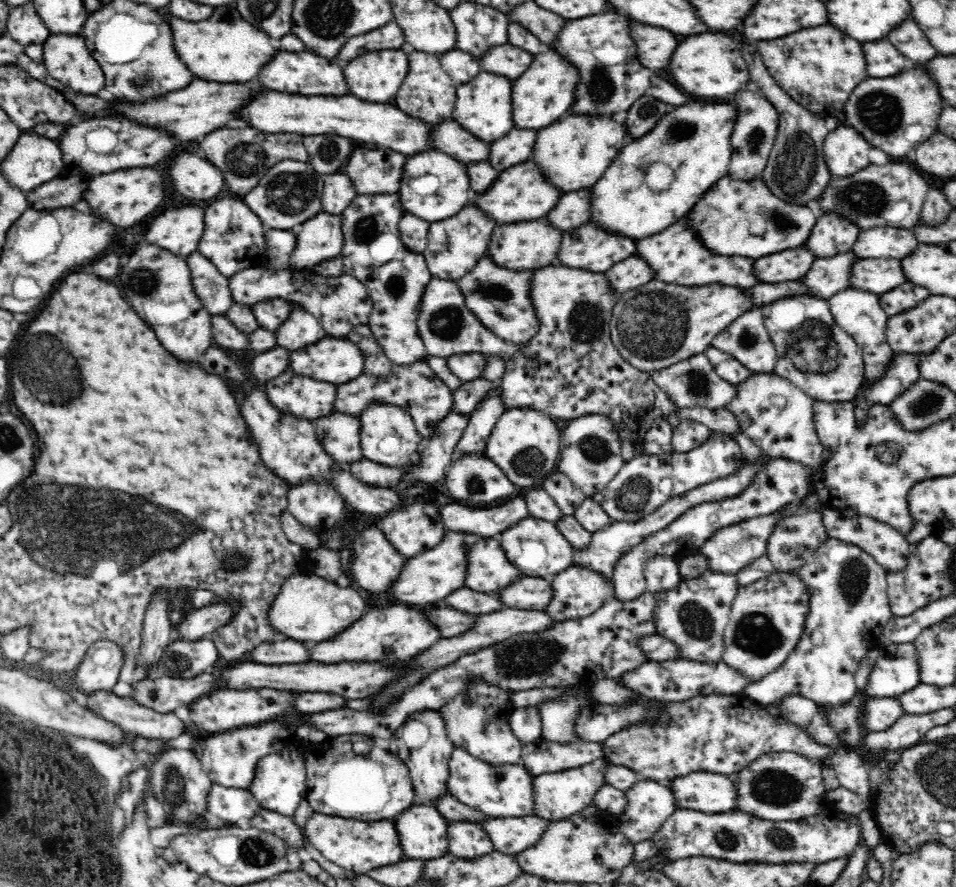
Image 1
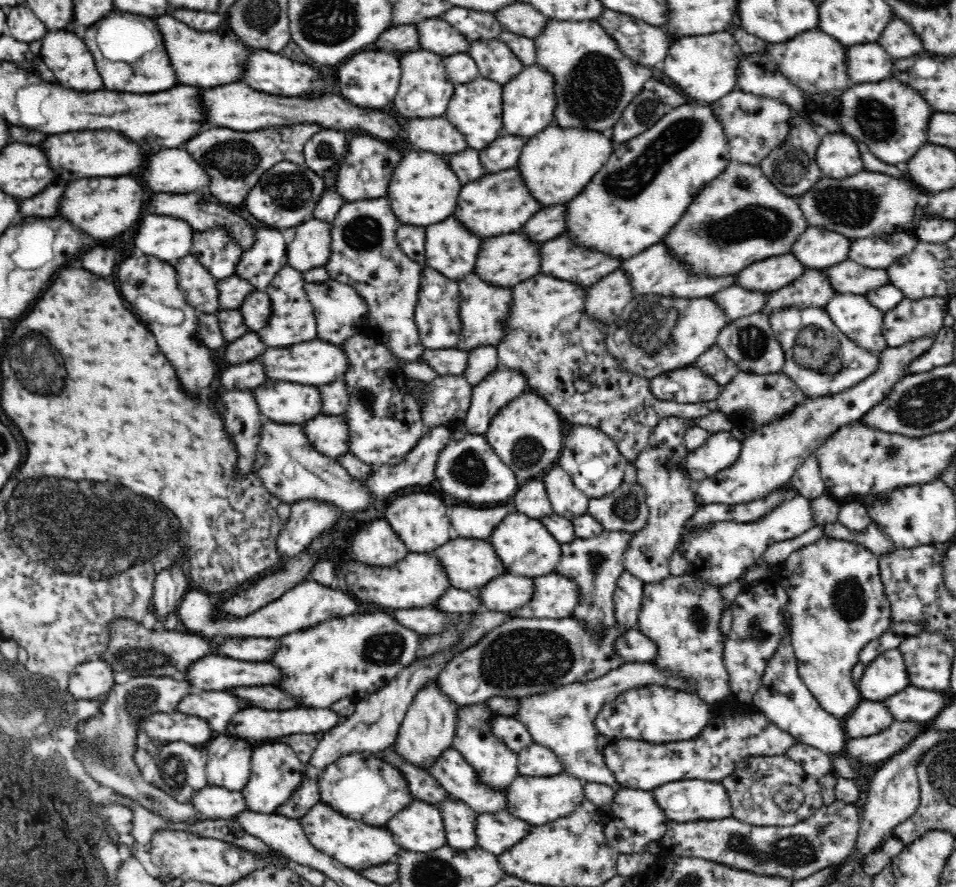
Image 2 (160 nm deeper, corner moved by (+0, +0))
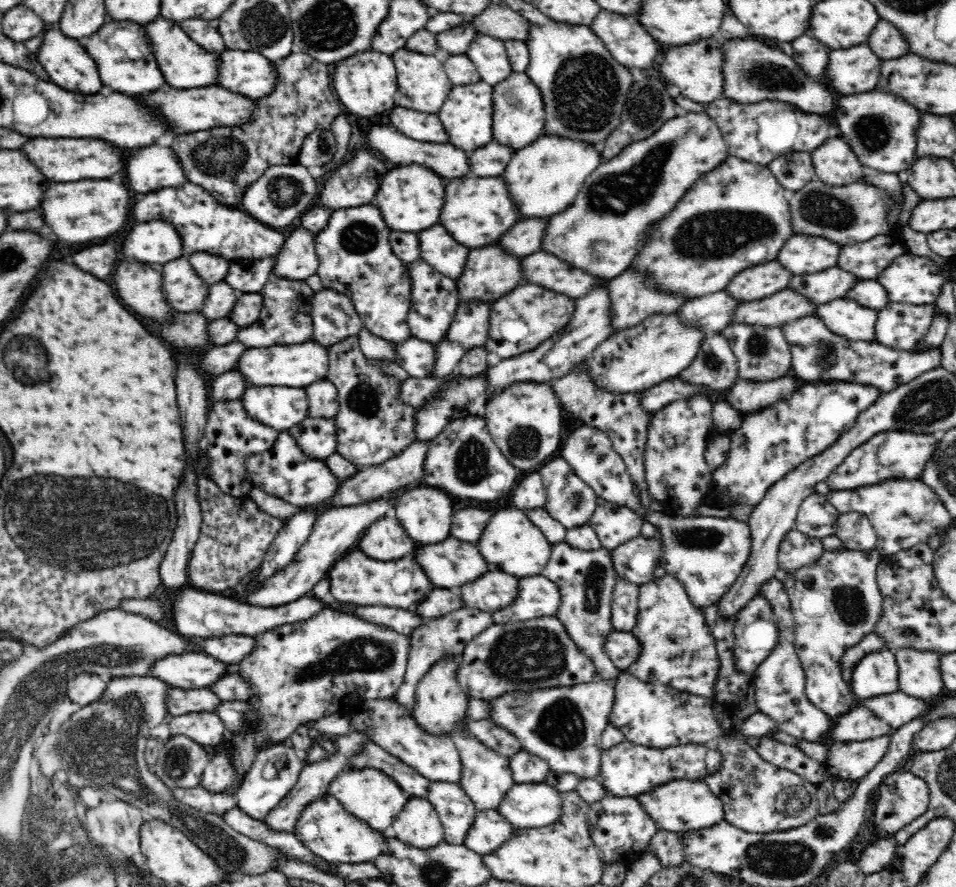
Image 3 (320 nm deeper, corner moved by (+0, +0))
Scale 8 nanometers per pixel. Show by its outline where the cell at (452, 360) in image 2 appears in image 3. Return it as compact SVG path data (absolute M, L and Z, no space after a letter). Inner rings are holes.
M410 336L404 342L390 342L394 345L394 362L408 374L408 377L424 378L432 375L434 366L434 344Z

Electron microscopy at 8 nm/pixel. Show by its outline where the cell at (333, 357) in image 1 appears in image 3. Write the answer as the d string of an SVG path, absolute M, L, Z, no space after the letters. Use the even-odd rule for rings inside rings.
M315 340L288 346L270 346L270 348L250 348L240 356L236 368L250 386L288 386L304 388L323 380L328 373L328 349Z

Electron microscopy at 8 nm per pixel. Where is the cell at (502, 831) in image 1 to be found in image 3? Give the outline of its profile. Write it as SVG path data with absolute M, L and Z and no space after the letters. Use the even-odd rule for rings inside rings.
M497 810L476 811L472 826L466 832L464 845L475 854L488 855L510 840L514 827Z

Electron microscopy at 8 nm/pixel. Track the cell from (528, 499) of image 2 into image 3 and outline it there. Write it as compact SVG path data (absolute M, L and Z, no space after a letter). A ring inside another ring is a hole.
M532 471L524 480L518 480L516 488L512 488L512 500L516 504L515 509L526 511L527 509L544 508L547 500L547 492L539 471Z

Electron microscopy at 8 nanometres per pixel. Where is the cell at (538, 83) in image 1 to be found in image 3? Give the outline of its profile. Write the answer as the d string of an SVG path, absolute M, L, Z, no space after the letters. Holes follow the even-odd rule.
M512 72L506 80L492 85L492 136L493 140L512 147L515 151L532 144L545 134L544 101L540 89L524 72Z

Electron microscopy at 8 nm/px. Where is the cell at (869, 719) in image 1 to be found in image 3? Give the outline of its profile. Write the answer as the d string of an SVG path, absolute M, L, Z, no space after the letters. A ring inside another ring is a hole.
M855 705L847 713L838 716L828 732L827 740L828 743L857 743L890 735L893 731L888 723L876 717L872 711Z

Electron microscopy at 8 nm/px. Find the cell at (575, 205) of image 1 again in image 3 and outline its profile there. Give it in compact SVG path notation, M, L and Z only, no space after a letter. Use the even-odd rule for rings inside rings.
M532 217L530 220L516 222L504 236L500 236L498 244L506 250L506 253L518 258L540 251L547 219Z

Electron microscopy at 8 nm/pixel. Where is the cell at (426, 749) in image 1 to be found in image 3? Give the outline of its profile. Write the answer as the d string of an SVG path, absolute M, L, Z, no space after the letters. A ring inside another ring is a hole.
M446 654L438 658L428 673L417 682L413 719L424 730L432 734L450 735L458 722L465 719L469 696L458 682L458 670L461 665L461 654Z

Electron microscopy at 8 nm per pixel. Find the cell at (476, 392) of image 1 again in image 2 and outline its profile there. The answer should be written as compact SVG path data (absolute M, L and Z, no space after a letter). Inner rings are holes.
M462 375L437 377L434 381L428 383L417 382L414 400L419 406L424 426L429 430L451 423L461 423L468 413L472 392L473 387Z

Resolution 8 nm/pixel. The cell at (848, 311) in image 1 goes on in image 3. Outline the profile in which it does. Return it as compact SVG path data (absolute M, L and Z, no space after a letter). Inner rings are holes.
M840 297L826 304L819 304L812 315L820 317L830 331L845 339L866 342L875 340L877 311L856 301Z

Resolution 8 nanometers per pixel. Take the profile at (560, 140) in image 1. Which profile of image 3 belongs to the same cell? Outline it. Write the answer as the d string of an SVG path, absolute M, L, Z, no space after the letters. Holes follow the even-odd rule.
M544 134L528 148L515 151L504 170L504 180L512 202L520 212L518 217L546 219L562 212L574 202L584 180L597 170L600 163L601 153L594 149L594 145L554 135Z

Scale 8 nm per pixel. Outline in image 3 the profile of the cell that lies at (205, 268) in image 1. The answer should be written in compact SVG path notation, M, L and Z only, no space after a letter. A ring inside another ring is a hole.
M180 257L163 264L162 268L162 293L166 303L181 313L200 310L209 286L198 277L190 261Z

